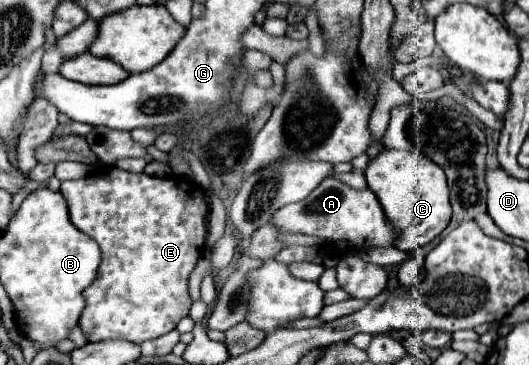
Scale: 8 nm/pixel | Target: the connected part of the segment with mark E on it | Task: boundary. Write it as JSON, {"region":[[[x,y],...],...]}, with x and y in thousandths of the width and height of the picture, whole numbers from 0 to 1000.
{"region":[[[225,458],[164,479],[146,496],[119,496],[115,534],[130,562],[134,611],[164,638],[191,677],[191,726],[180,770],[161,792],[161,847],[149,863],[149,896],[164,934],[233,929],[270,940],[297,929],[335,896],[357,863],[357,753],[384,693],[391,649],[391,534],[380,507],[342,485],[285,485],[278,474],[248,474]]]}

